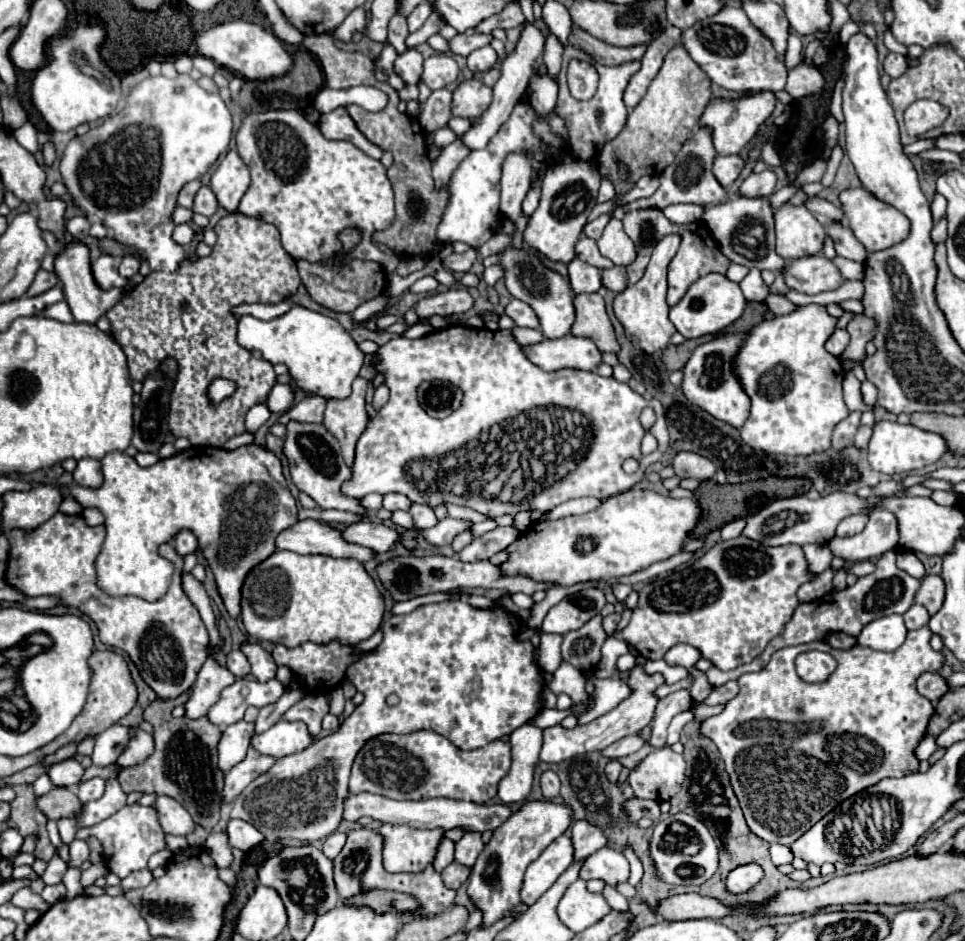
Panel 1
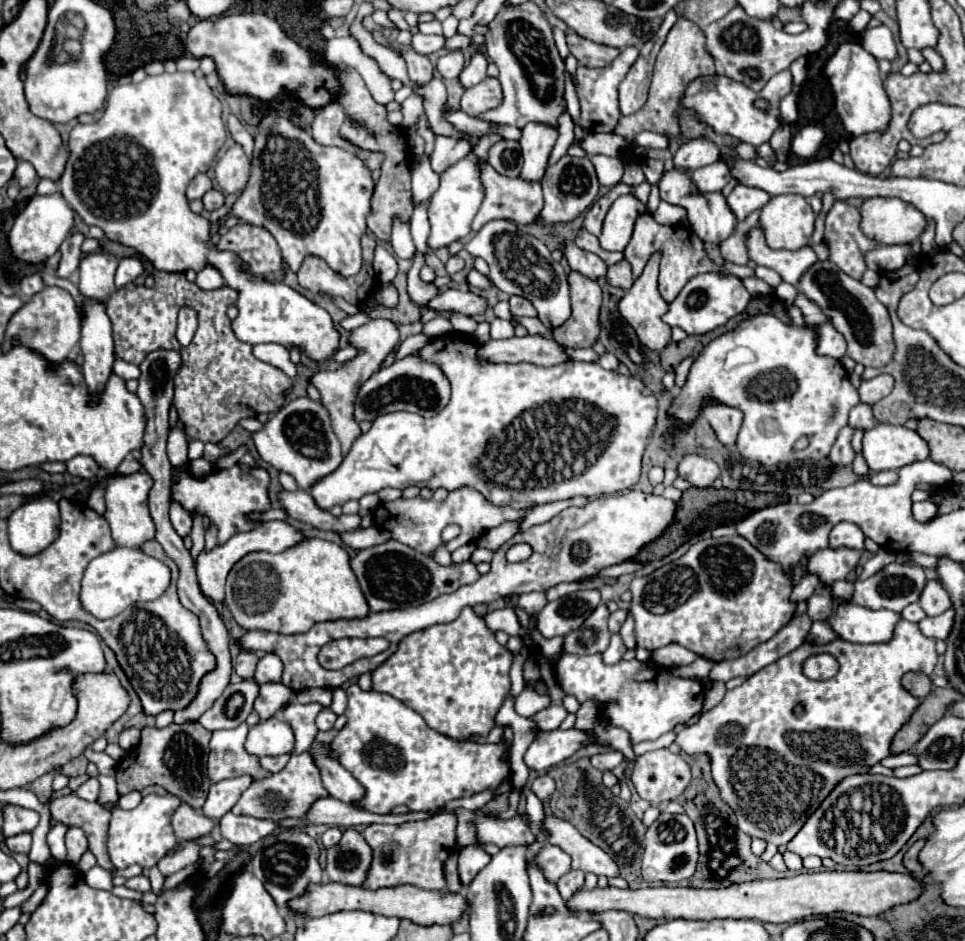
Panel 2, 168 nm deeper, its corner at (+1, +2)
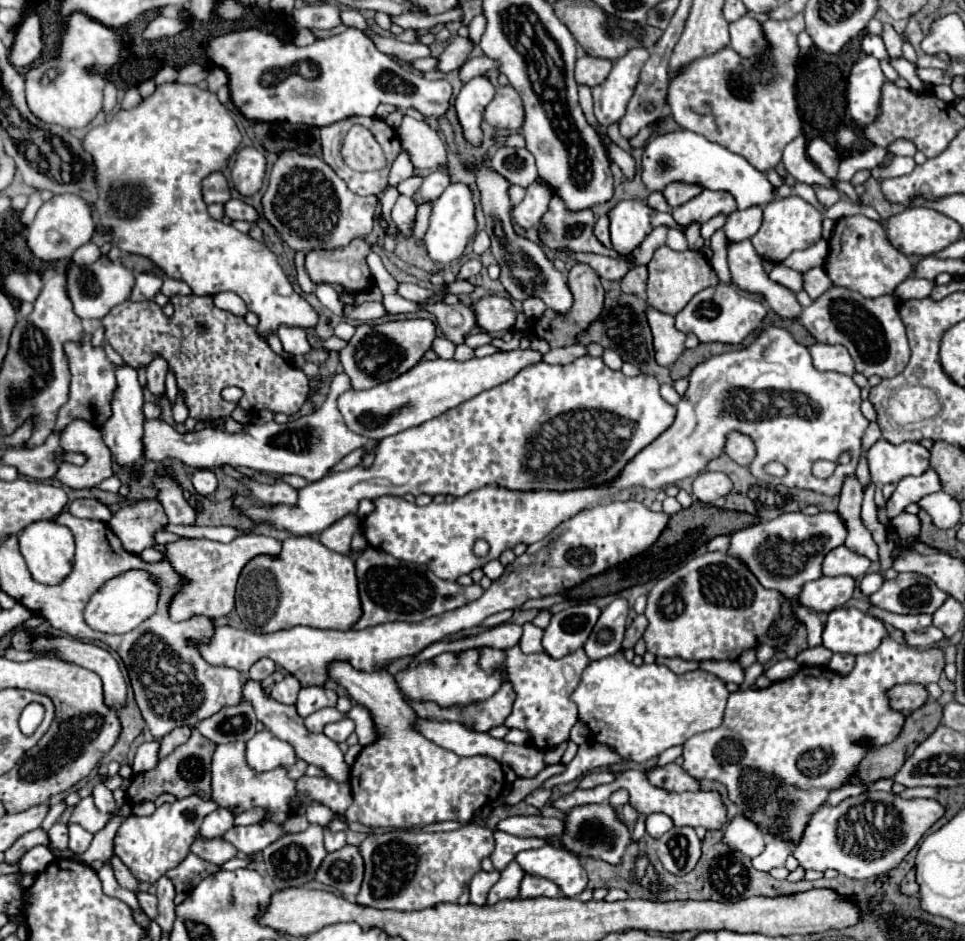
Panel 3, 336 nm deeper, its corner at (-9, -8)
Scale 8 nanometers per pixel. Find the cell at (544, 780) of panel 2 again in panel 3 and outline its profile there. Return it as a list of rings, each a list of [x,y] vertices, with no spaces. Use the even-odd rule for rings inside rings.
[[[537,788],[537,790],[533,790],[533,792],[525,798],[525,802],[531,804],[531,806],[535,806],[535,808],[545,806],[549,800],[551,800],[551,790],[545,790],[545,788]]]

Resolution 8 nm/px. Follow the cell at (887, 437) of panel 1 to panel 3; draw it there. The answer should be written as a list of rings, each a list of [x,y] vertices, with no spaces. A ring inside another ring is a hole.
[[[887,440],[875,442],[867,452],[867,462],[871,470],[871,478],[875,484],[895,484],[905,476],[919,476],[929,470],[929,450],[923,448],[919,442],[903,442],[903,444],[891,444]]]

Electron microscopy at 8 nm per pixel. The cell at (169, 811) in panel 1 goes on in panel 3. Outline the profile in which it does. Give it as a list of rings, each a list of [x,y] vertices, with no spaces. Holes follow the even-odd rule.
[[[195,838],[195,842],[191,844],[191,852],[197,854],[199,858],[211,862],[211,864],[223,864],[229,858],[233,858],[237,854],[235,846],[231,846],[227,840],[223,838]]]

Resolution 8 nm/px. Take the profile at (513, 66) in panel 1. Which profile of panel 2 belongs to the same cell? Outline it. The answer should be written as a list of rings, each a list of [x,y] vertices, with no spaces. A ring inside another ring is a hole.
[[[435,136],[435,150],[431,154],[431,168],[435,174],[445,172],[449,166],[469,154],[465,140],[449,140],[447,136]]]

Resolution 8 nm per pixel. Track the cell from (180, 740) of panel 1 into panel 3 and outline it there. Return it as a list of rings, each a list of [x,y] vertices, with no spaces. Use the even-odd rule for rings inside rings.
[[[193,728],[191,738],[177,746],[167,758],[163,758],[153,770],[137,774],[131,778],[131,786],[127,788],[127,800],[131,804],[139,804],[145,800],[155,800],[159,794],[169,792],[175,798],[187,798],[191,794],[197,794],[203,800],[211,800],[211,756],[215,752],[215,744],[207,742],[199,730]]]

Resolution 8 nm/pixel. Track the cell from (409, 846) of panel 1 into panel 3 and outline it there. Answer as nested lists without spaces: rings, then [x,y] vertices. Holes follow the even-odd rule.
[[[467,824],[459,830],[451,832],[405,832],[405,830],[387,830],[369,834],[363,844],[359,846],[361,856],[365,858],[365,880],[361,886],[361,892],[357,896],[357,902],[361,906],[371,908],[391,908],[391,910],[423,910],[427,906],[439,904],[439,902],[457,902],[463,884],[469,882],[469,878],[481,870],[481,860],[487,858],[495,848],[493,832],[487,826],[479,824]],[[423,880],[429,880],[429,886],[423,886]]]

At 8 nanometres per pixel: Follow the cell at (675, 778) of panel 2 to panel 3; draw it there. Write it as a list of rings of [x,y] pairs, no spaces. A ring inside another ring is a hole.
[[[671,762],[665,766],[653,766],[645,770],[647,780],[653,786],[659,786],[667,792],[673,794],[681,794],[681,792],[695,792],[699,790],[699,782],[695,778],[691,778],[679,764]]]

